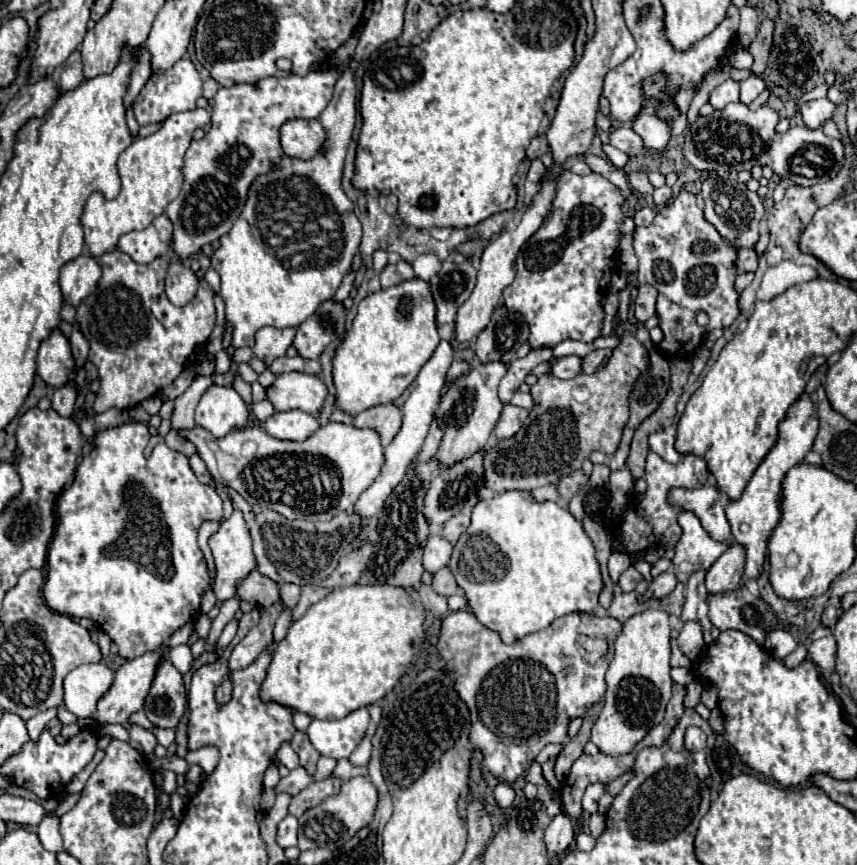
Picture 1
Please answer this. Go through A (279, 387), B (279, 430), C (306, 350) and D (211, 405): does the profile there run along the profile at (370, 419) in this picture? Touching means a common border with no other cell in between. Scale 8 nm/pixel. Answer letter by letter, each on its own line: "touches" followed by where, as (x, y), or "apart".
A: apart
B: apart
C: apart
D: apart

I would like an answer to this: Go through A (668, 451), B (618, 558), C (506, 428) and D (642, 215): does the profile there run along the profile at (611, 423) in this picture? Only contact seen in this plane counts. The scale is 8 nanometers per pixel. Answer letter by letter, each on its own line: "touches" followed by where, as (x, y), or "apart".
A: apart
B: apart
C: touches (518, 428)
D: apart

